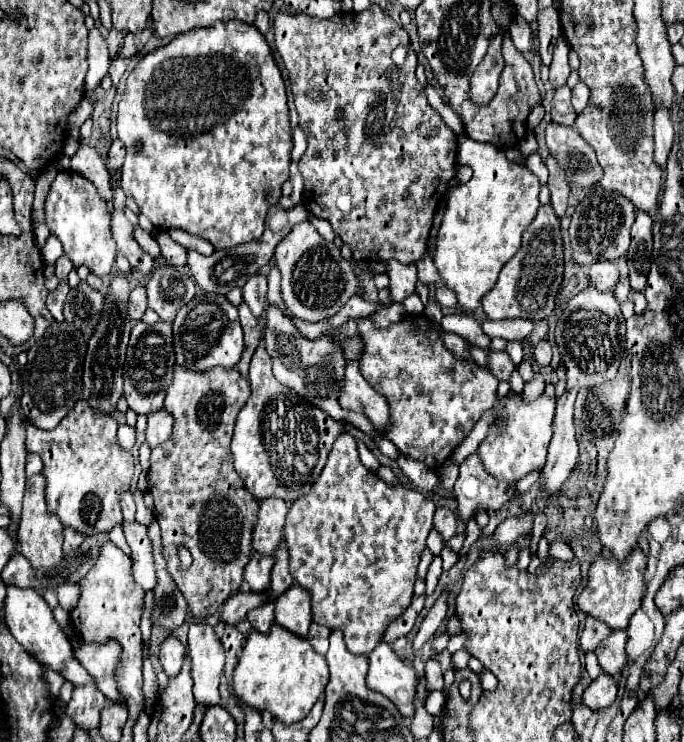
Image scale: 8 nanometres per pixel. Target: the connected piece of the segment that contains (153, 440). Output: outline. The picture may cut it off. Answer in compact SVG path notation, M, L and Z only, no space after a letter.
M164 409L148 415L148 427L146 427L146 443L154 449L160 443L166 443L172 437L172 415Z

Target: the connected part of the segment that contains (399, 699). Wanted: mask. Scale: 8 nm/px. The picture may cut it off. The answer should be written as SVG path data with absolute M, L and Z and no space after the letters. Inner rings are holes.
M384 641L376 645L372 655L368 655L368 663L366 685L388 697L404 717L412 717L418 683L414 667L406 667Z

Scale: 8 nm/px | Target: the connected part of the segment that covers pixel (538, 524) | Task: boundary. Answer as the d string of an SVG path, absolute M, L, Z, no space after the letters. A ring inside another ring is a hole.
M539 513L534 517L532 539L530 544L531 558L536 554L538 548L538 542L543 536L547 525L547 517L543 513Z

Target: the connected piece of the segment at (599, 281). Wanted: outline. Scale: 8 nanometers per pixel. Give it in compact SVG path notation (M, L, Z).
M598 261L590 267L590 285L596 287L598 291L614 291L618 283L618 267L612 261Z

